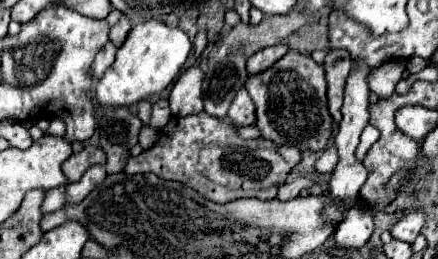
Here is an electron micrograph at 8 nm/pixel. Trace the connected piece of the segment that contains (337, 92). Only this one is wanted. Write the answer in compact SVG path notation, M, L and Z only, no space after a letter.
M330 50L324 58L324 70L326 70L326 82L328 82L328 110L336 122L340 122L342 114L342 98L344 98L344 86L346 78L352 70L350 54L344 50Z

